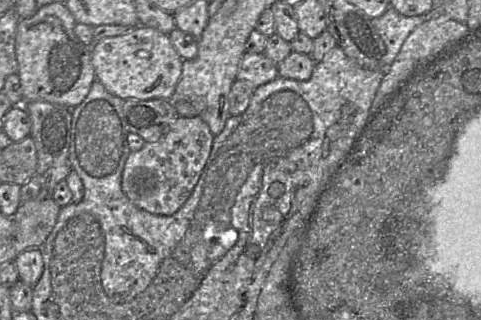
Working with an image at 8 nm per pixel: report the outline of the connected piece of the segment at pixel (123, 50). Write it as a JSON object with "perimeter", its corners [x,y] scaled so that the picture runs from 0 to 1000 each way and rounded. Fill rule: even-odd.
{"perimeter":[[[285,81],[262,106],[198,131],[189,150],[189,194],[200,247],[227,291],[256,313],[353,313],[380,206],[380,184],[360,147],[351,113],[301,81]]]}

